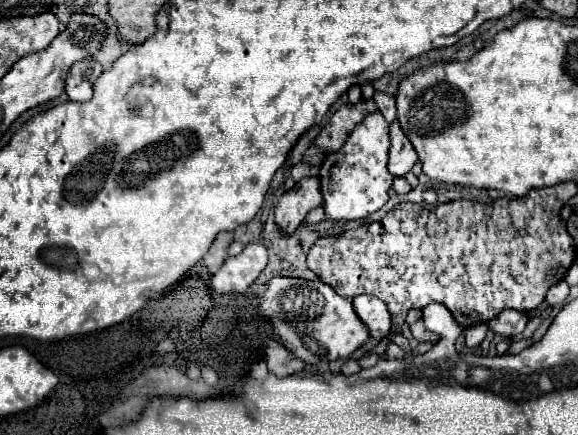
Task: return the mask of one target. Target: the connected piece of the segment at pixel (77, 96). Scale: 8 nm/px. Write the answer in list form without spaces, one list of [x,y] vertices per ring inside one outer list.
[[[80,60],[74,62],[66,80],[66,94],[74,102],[86,102],[92,98],[94,82],[104,72],[102,64],[96,60]]]

